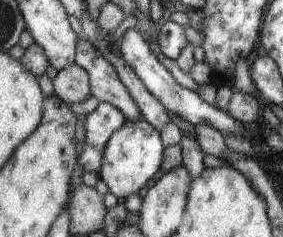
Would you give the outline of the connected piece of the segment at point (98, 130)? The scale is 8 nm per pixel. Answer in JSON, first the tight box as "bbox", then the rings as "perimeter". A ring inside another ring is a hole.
{"bbox":[78,102,126,176],"perimeter":[[[99,102],[93,112],[84,116],[82,125],[84,137],[78,165],[85,172],[95,172],[98,176],[103,150],[113,132],[124,124],[126,118],[122,111],[112,104]]]}

